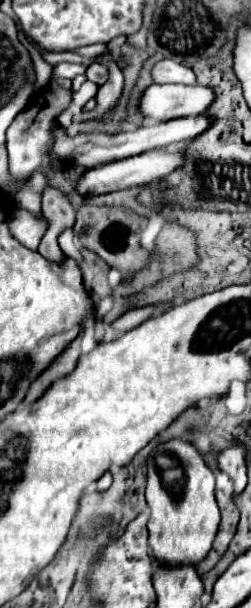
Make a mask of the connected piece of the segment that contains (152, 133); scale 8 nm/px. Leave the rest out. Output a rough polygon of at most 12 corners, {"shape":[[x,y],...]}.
{"shape":[[186,116],[134,132],[54,130],[52,160],[94,168],[188,142],[214,118]]}

